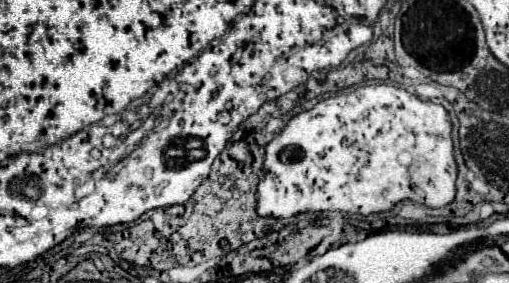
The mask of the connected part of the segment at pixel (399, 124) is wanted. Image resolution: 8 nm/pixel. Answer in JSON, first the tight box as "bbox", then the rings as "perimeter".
{"bbox":[256,84,458,218],"perimeter":[[[370,84],[370,86],[360,86],[348,94],[338,94],[328,100],[318,102],[312,110],[300,112],[288,120],[288,124],[276,134],[276,138],[266,144],[266,158],[256,190],[256,212],[260,216],[274,216],[274,218],[290,218],[300,212],[332,212],[332,210],[342,210],[342,212],[352,212],[352,214],[376,214],[376,212],[388,212],[392,210],[398,202],[402,200],[412,200],[416,204],[428,206],[428,208],[442,208],[454,202],[456,198],[456,178],[458,178],[458,164],[454,158],[454,142],[452,142],[452,120],[446,112],[444,106],[420,100],[418,96],[410,94],[404,88],[396,88],[390,84]]]}

